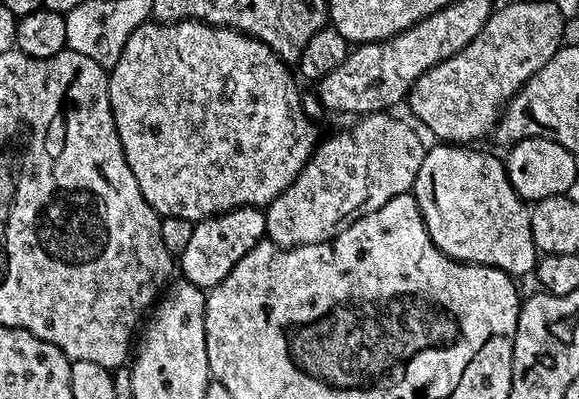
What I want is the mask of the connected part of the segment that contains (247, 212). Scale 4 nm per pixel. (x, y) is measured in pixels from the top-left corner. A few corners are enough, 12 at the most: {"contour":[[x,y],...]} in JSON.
{"contour":[[258,206],[195,223],[183,281],[216,286],[266,238]]}

